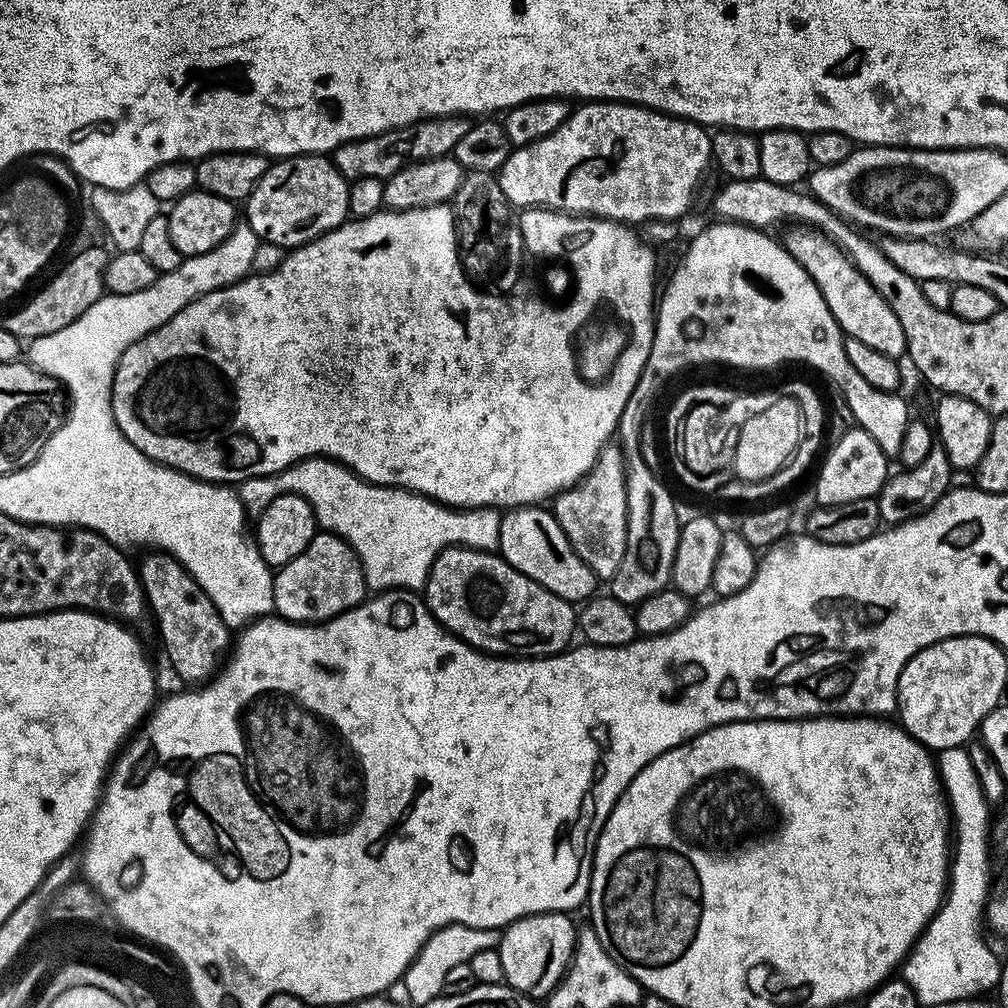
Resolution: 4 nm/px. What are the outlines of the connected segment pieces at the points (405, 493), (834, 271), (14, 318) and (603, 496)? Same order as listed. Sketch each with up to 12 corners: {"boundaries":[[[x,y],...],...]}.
{"boundaries":[[[322,456],[239,481],[245,513],[301,496],[373,593],[423,589],[501,509],[450,508]],[[792,226],[782,243],[845,337],[906,352],[894,310],[829,236]],[[109,249],[68,265],[2,320],[21,342],[70,326],[105,295]],[[619,443],[551,501],[570,546],[597,581],[626,550]]]}

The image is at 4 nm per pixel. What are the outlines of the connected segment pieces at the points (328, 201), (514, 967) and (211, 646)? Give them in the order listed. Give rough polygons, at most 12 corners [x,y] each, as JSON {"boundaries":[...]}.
{"boundaries":[[[324,154],[269,163],[246,222],[301,248],[349,219],[348,179]],[[567,912],[500,933],[504,983],[540,1002],[576,949]],[[174,557],[138,564],[150,616],[180,679],[205,683],[229,626]]]}

